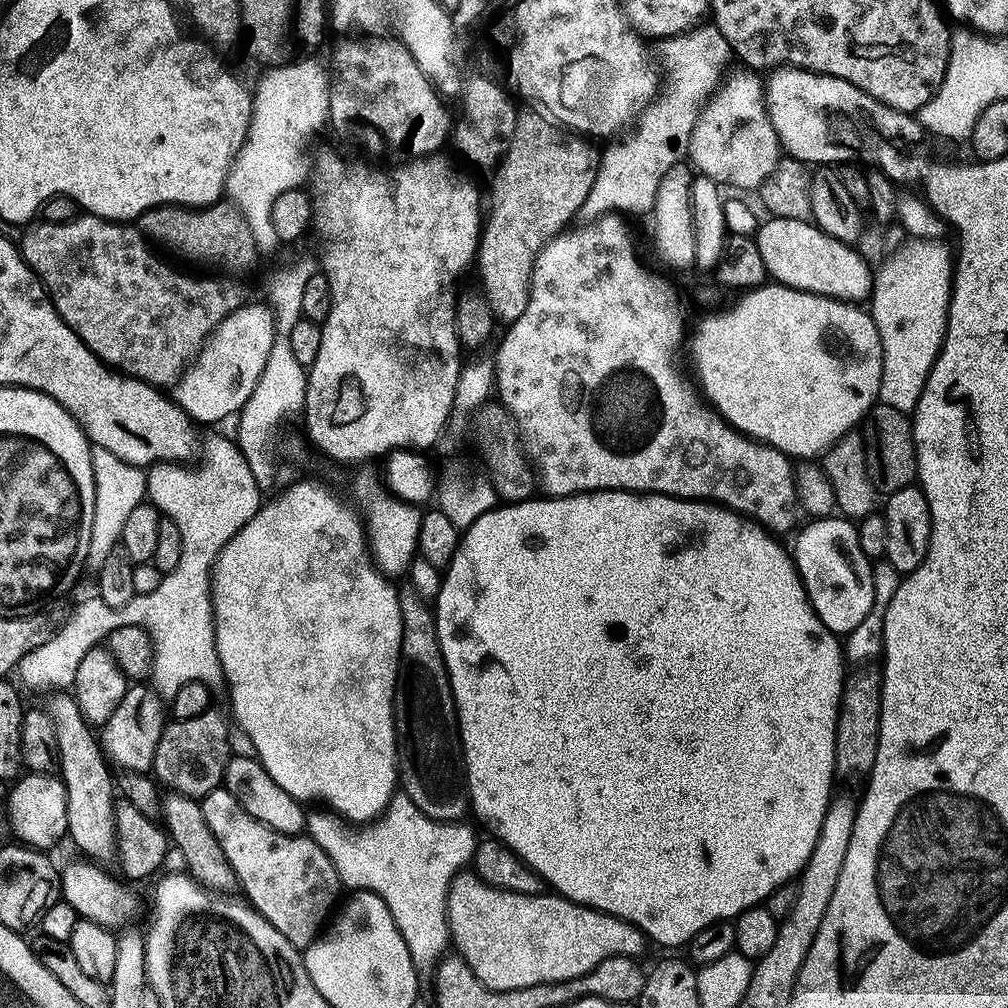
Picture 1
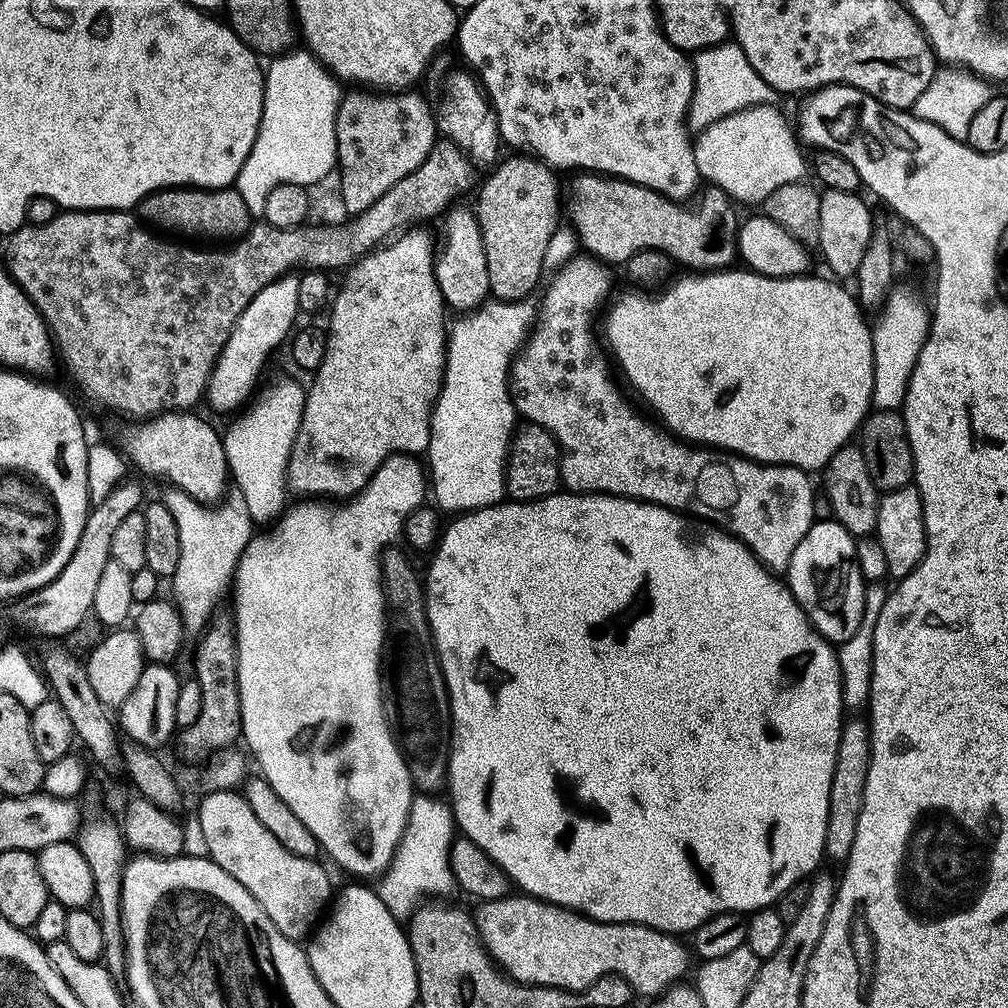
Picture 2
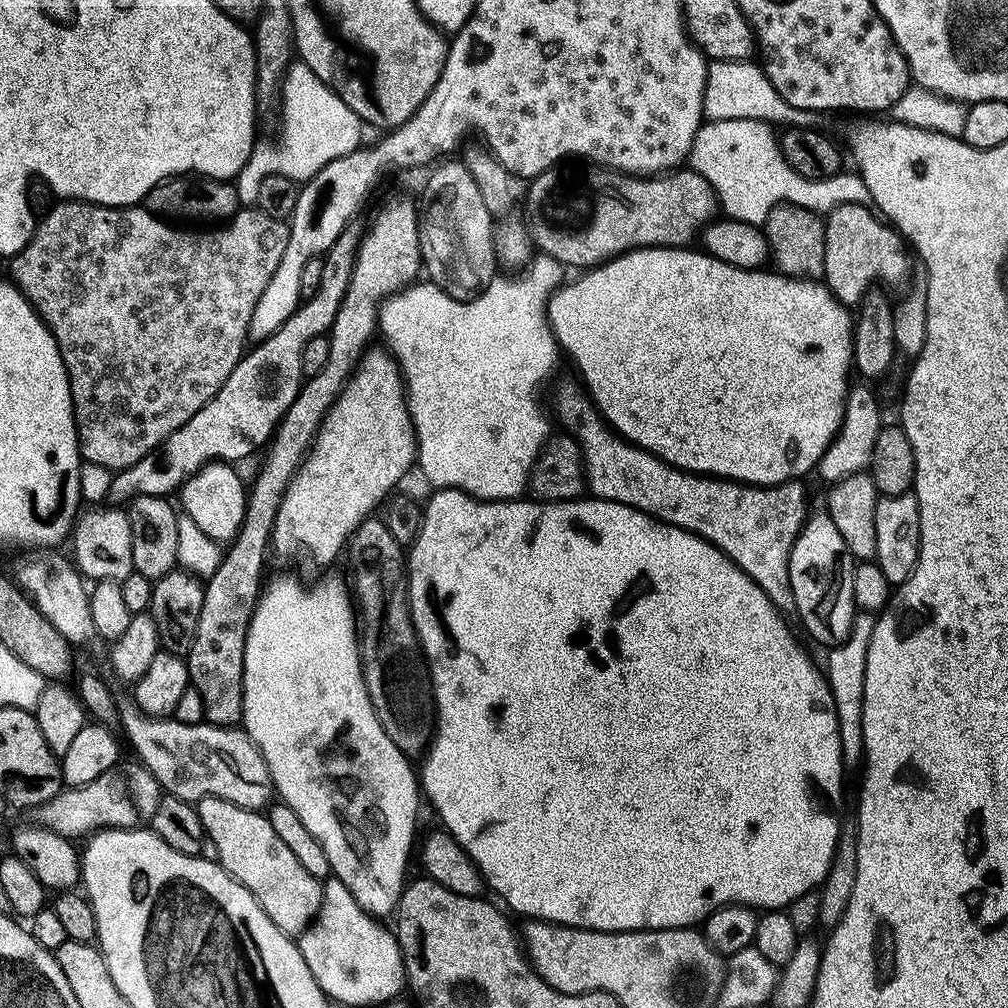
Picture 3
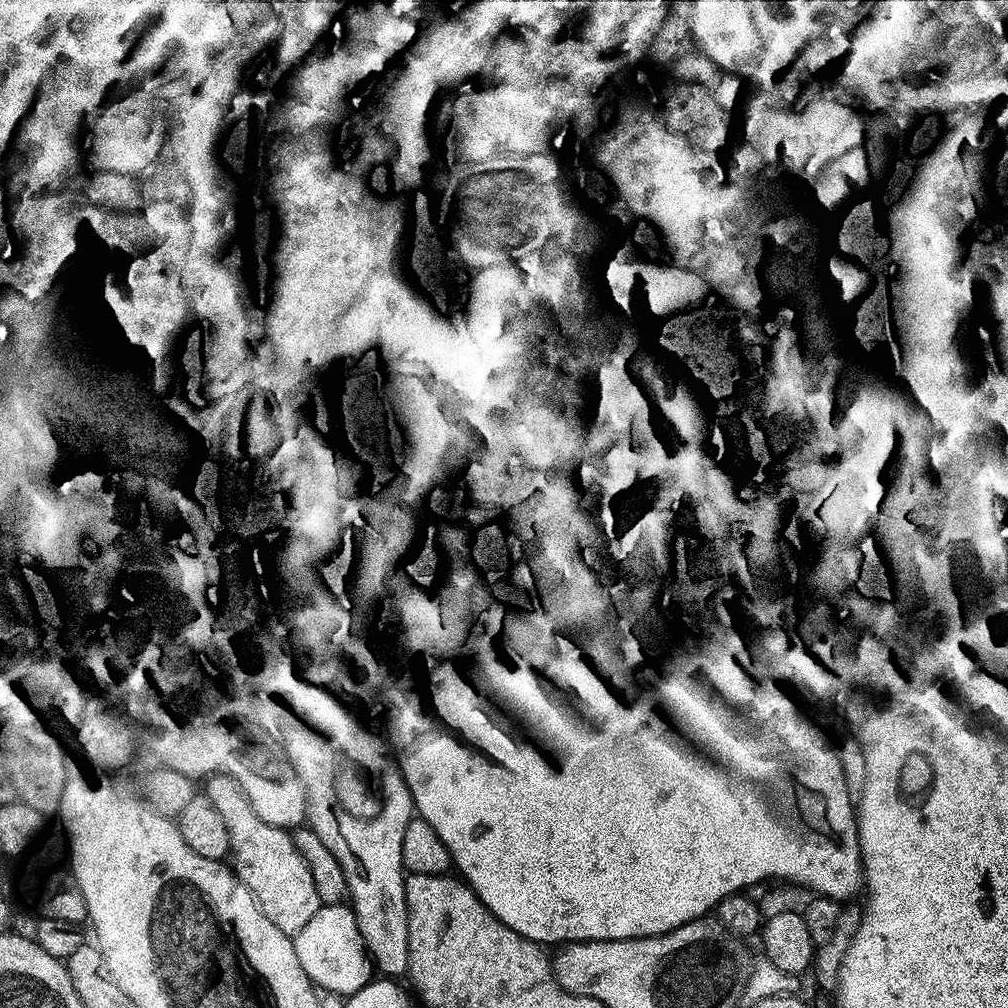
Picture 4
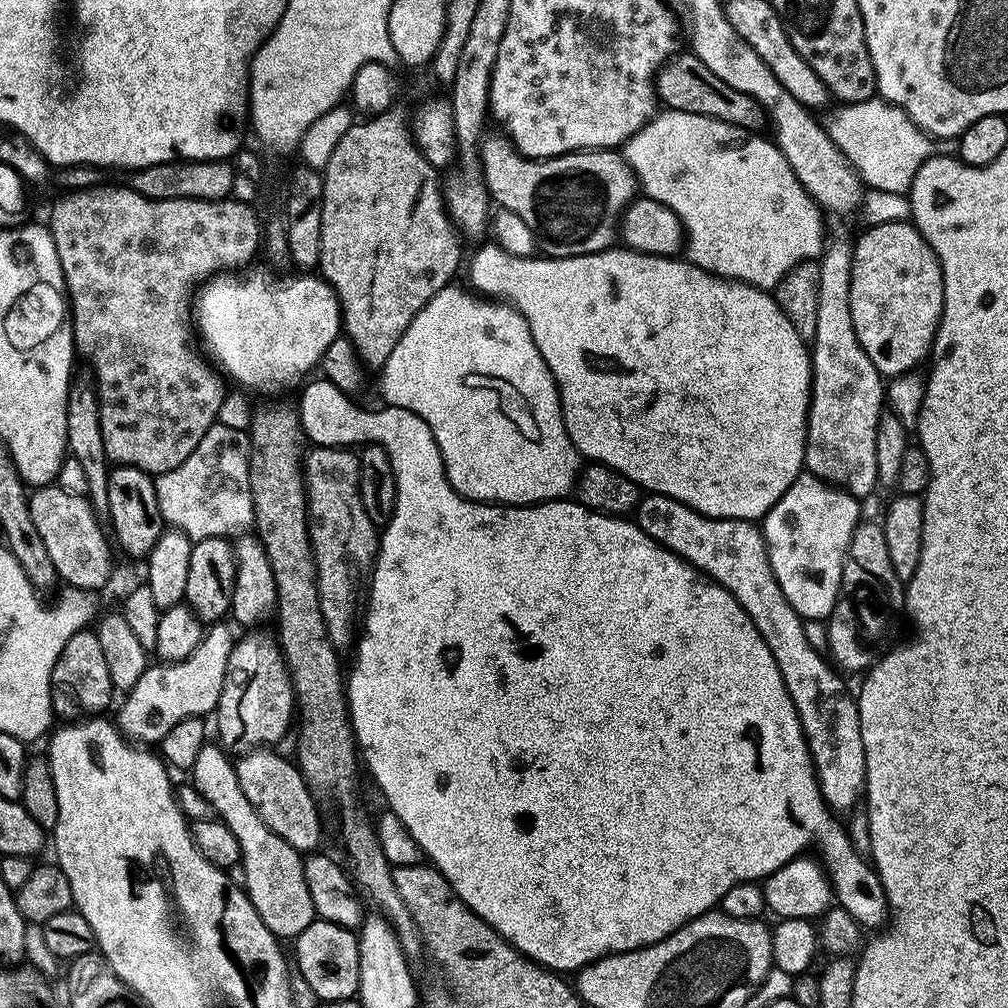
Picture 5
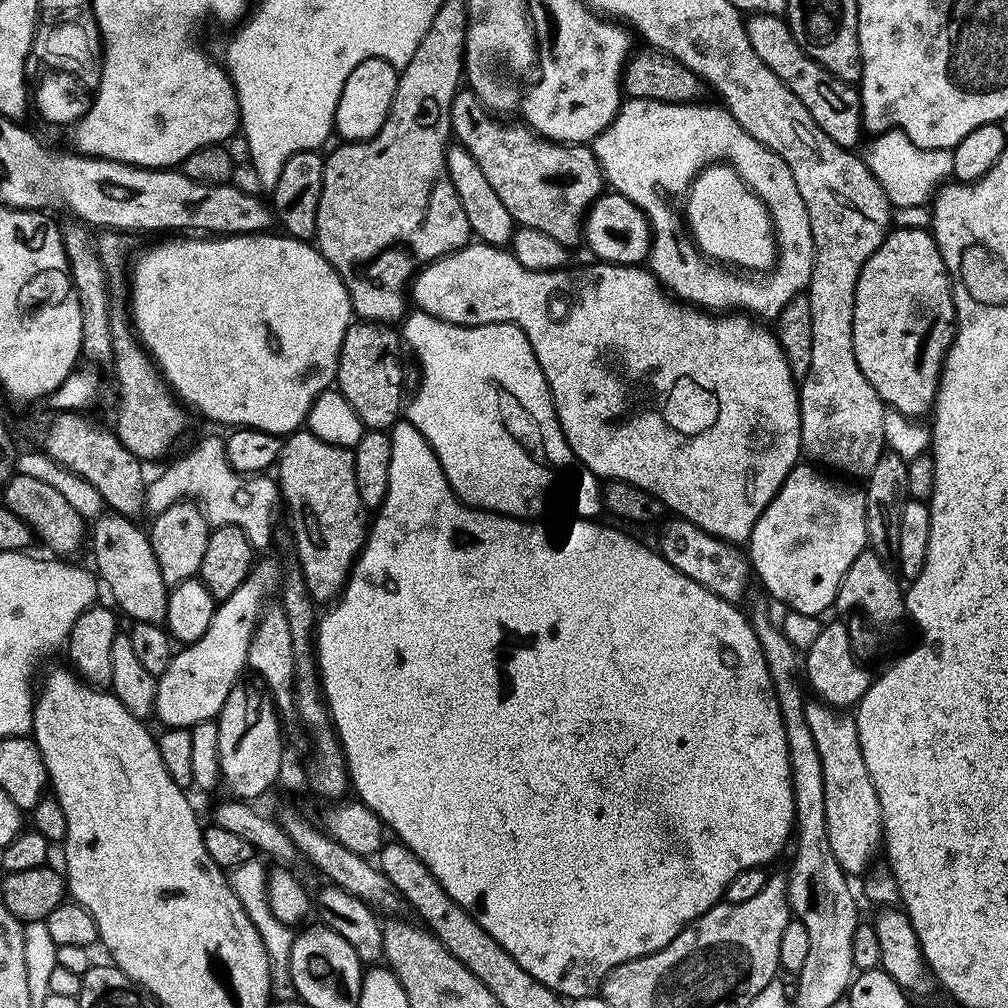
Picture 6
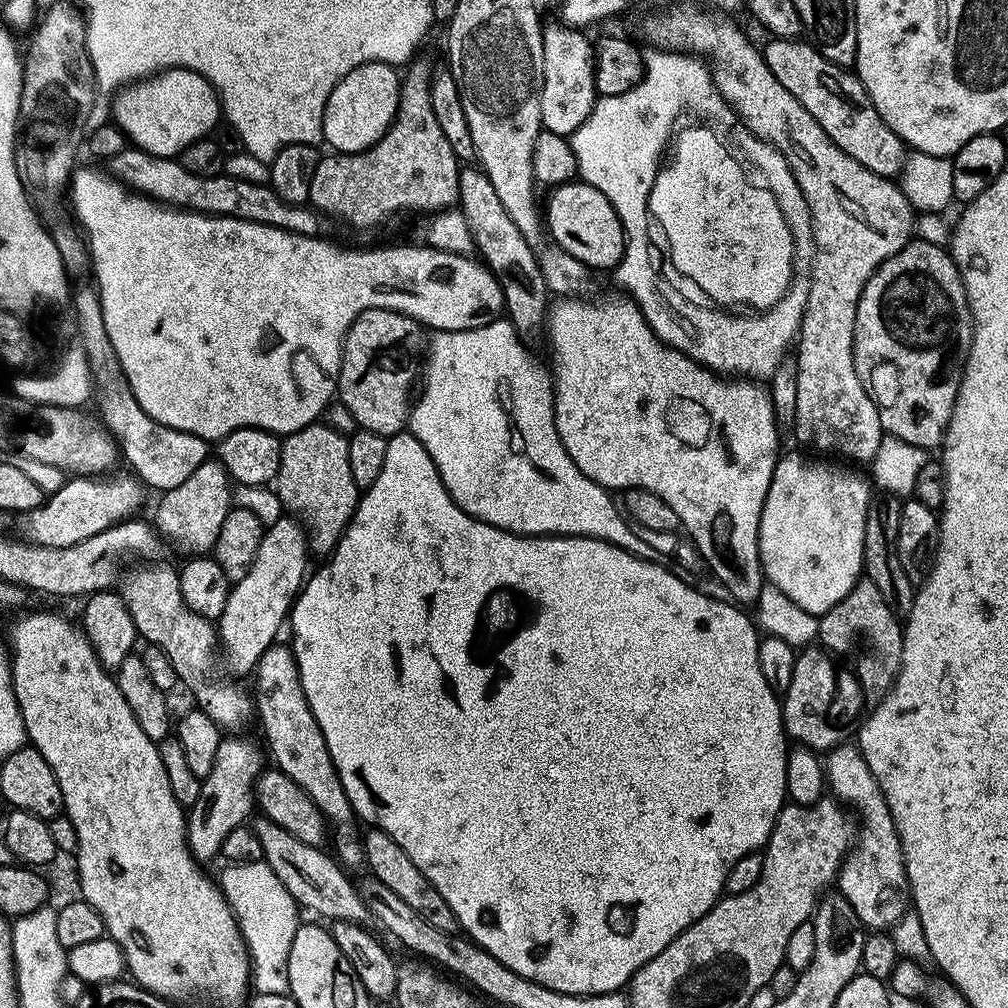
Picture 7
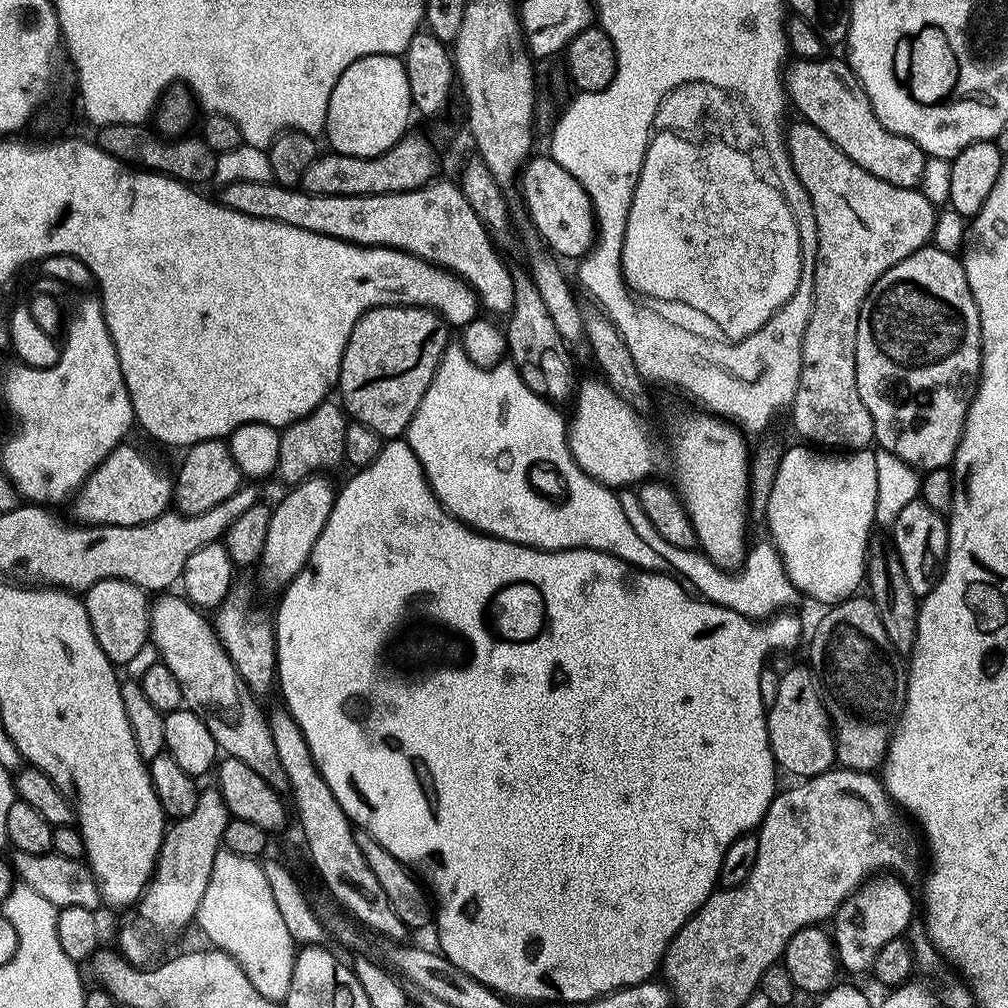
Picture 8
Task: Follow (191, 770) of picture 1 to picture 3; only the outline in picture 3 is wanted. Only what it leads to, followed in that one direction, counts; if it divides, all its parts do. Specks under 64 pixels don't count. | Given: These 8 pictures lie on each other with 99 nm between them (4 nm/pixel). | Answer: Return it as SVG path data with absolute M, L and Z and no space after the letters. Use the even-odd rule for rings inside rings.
M244 516L235 540L227 545L220 557L218 570L207 577L202 598L202 614L198 614L198 630L194 630L194 646L187 654L190 687L202 694L204 718L207 723L223 728L239 725L244 719L244 651L256 603L260 600L264 563L270 560L270 541L276 516Z

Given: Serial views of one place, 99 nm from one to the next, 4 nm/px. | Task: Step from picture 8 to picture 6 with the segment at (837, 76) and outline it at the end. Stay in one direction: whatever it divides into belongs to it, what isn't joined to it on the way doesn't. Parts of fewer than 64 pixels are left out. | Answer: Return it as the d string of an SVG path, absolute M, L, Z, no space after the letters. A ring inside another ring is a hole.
M755 13L747 17L746 27L750 46L754 46L758 58L762 58L766 66L770 66L770 70L774 70L774 74L778 74L778 78L782 78L782 82L796 95L798 102L810 110L810 118L822 126L826 138L838 142L838 146L843 148L855 149L864 128L859 91L809 57L788 29L788 21L783 15Z

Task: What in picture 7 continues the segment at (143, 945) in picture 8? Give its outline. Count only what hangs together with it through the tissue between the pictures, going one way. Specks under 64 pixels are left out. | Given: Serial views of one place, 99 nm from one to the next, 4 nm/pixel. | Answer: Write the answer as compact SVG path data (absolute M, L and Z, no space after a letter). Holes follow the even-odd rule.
M228 734L221 739L218 754L214 754L214 766L210 766L210 774L200 781L198 802L187 809L188 848L197 861L217 859L226 834L241 827L247 821L244 819L254 812L254 789L262 771L262 748L252 740L243 740L242 736Z

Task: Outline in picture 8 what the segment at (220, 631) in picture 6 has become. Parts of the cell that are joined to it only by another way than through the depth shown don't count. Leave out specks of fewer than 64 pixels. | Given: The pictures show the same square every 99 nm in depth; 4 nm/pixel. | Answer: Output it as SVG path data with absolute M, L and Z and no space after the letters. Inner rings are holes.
M324 474L309 476L300 484L293 484L288 493L272 508L270 530L266 533L266 546L260 555L258 571L268 588L283 590L306 566L310 558L310 550L314 550L314 542L318 542L318 534L322 534L322 526L326 526L326 518L330 518L330 510L336 501L337 489L332 488Z

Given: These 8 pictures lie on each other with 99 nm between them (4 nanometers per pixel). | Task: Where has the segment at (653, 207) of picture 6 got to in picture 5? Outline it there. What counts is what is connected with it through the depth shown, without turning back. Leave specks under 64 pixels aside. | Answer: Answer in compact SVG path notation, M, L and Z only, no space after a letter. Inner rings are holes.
M664 110L653 116L644 127L639 128L626 141L622 148L622 155L631 166L632 171L635 172L643 195L647 199L662 202L670 210L674 210L674 214L683 224L687 259L691 263L697 264L702 270L711 272L713 276L723 276L726 280L741 280L743 284L752 284L756 288L772 290L779 285L782 277L791 268L798 266L803 260L816 260L826 247L826 235L824 236L825 213L816 203L816 199L804 189L802 182L798 182L794 170L786 162L786 158L780 153L780 149L776 147L775 143L771 139L763 140L760 134L755 131L739 128L714 118L706 118L702 114Z

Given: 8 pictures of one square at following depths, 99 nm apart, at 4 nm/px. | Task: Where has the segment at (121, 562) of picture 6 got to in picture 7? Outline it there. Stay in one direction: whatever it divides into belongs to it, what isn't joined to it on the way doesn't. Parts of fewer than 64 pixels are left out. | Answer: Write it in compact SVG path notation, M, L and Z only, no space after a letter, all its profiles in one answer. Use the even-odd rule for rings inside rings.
M159 562L148 564L146 568L132 571L122 584L120 597L126 602L130 616L134 619L137 635L146 642L158 646L165 651L166 656L173 663L174 670L177 671L180 684L187 687L199 711L204 712L221 727L221 729L238 732L241 731L249 718L253 717L254 704L251 697L234 683L235 681L224 682L216 674L216 656L218 660L218 630L213 621L202 618L201 615L194 614L190 606L186 606L186 598L182 598L182 582L180 581L179 571L168 564L158 564Z

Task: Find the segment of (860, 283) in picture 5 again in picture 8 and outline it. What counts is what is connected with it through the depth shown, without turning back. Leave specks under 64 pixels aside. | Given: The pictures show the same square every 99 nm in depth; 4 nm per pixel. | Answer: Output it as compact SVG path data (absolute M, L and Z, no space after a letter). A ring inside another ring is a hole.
M925 246L914 254L902 258L870 290L870 294L862 302L858 318L858 342L856 343L856 377L858 378L858 394L870 410L870 418L874 426L874 440L883 451L902 458L910 467L929 472L935 468L947 468L956 457L958 442L962 438L962 430L966 422L968 408L976 396L976 386L980 382L980 363L982 362L982 334L980 333L980 315L974 302L974 294L966 282L963 263L953 253L943 252L934 246Z

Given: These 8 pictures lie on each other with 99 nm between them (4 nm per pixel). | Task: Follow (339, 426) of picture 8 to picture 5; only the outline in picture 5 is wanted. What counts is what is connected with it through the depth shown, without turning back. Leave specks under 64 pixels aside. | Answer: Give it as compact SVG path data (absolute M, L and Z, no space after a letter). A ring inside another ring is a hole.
M316 446L316 448L307 453L304 457L302 465L304 469L304 489L308 491L308 537L312 543L312 553L314 554L314 562L316 563L316 585L318 586L318 602L322 610L322 618L326 622L326 630L332 645L337 650L344 650L348 644L348 620L344 617L344 607L352 604L356 599L361 599L362 593L365 591L365 581L360 581L356 575L359 572L364 574L371 573L372 565L376 562L376 549L378 547L378 526L374 522L370 522L370 514L366 514L366 506L362 506L362 498L360 497L360 487L358 486L358 470L360 469L360 457L355 451L349 450L344 446Z

